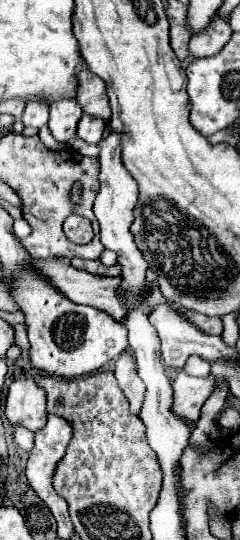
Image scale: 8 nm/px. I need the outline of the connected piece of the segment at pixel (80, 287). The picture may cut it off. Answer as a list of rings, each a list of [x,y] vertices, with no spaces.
[[[50,257],[50,259],[44,259],[44,261],[36,261],[34,263],[36,269],[46,275],[64,295],[68,295],[68,299],[72,299],[74,303],[80,303],[80,305],[90,305],[90,307],[96,307],[104,313],[108,313],[110,317],[114,317],[116,321],[124,321],[126,315],[128,315],[128,305],[126,301],[118,295],[118,287],[122,283],[120,277],[100,277],[100,275],[92,275],[88,271],[80,271],[80,269],[74,269],[70,263],[64,263],[64,259],[58,259],[58,257]]]

